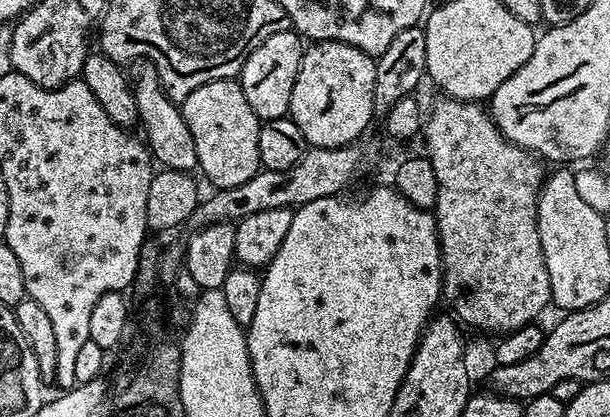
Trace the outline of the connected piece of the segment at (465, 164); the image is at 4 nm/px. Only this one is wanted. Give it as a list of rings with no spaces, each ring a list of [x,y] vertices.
[[[441,98],[434,104],[434,109],[429,109],[424,120],[424,137],[426,136],[425,155],[432,162],[432,170],[436,170],[436,182],[438,183],[438,203],[436,205],[436,219],[438,222],[438,241],[442,247],[442,291],[445,303],[450,303],[449,311],[463,325],[471,324],[482,332],[498,332],[505,334],[516,330],[520,326],[537,321],[538,315],[547,307],[551,307],[550,279],[548,278],[548,266],[544,262],[544,250],[540,246],[540,230],[538,229],[538,196],[542,193],[544,183],[543,161],[533,152],[514,144],[496,126],[496,122],[490,116],[489,111],[481,103],[468,100],[452,100]]]

